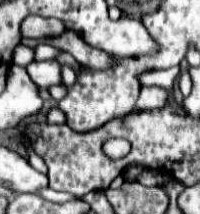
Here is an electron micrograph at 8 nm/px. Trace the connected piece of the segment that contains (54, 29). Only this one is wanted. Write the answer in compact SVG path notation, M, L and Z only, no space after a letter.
M28 16L20 28L22 38L52 38L62 32L64 28L60 20L44 20L42 16Z

